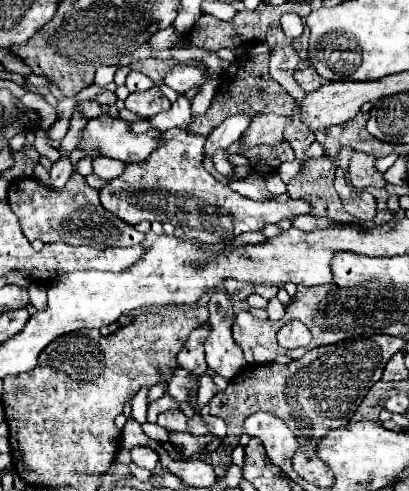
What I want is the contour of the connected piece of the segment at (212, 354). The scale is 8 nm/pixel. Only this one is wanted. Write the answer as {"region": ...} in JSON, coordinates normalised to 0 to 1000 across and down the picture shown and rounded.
{"region":[[[523,589],[509,609],[509,690],[499,699],[504,707],[504,739],[513,752],[523,752],[533,764],[567,772],[592,747],[601,743],[592,711],[567,690],[567,658],[572,658],[572,633],[567,613],[548,597],[548,589]]]}

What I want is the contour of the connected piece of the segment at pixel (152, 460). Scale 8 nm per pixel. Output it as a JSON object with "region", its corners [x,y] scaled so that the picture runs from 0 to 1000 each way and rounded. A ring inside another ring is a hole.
{"region":[[[342,906],[323,910],[318,931],[323,931],[323,943],[333,943],[337,951],[362,955],[362,959],[377,959],[377,951],[386,947],[386,923],[367,910],[342,910]]]}

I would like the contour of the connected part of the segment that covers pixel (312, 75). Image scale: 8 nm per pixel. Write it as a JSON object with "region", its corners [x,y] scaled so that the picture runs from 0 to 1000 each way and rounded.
{"region":[[[753,136],[753,141],[743,141],[743,145],[724,145],[724,149],[719,149],[719,165],[724,165],[748,189],[758,189],[758,185],[768,185],[768,181],[778,181],[778,177],[804,169],[797,161],[778,157],[763,136]]]}

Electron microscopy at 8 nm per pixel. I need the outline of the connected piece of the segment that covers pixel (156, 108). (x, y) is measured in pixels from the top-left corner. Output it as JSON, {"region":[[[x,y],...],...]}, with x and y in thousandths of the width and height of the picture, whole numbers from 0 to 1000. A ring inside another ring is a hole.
{"region":[[[372,177],[362,185],[342,185],[342,189],[318,189],[308,202],[308,222],[342,230],[347,238],[377,238],[381,230],[411,226],[416,222],[416,206],[396,193],[396,185],[386,177]]]}

